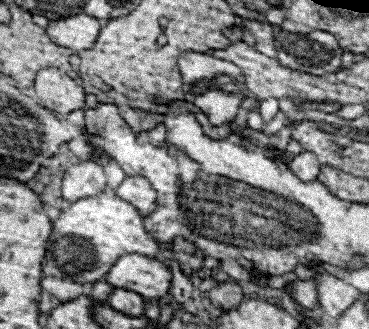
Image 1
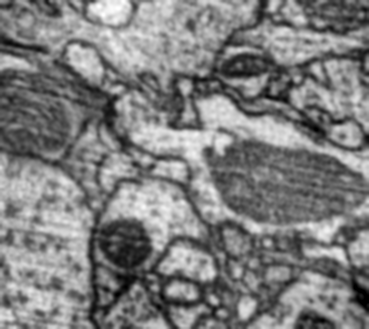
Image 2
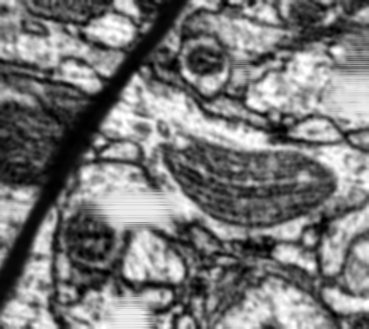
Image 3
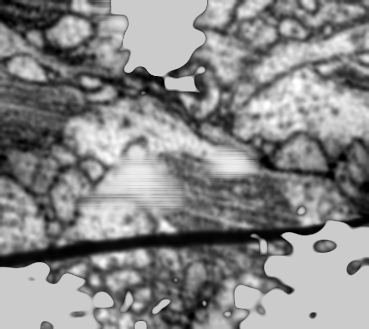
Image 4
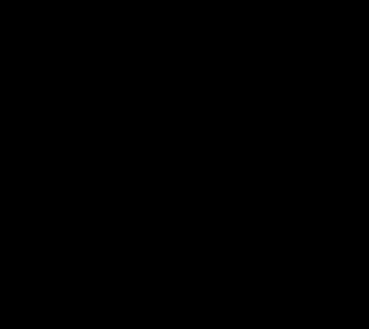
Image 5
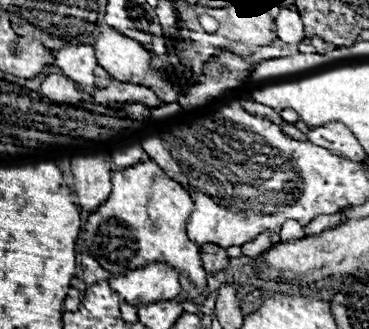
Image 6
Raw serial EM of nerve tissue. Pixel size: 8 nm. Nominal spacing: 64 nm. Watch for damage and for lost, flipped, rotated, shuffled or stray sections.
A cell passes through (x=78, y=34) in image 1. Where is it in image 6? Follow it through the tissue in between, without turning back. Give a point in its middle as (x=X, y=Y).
(x=125, y=59)

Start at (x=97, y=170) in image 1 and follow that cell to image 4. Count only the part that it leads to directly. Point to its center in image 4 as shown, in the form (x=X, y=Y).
(x=71, y=188)

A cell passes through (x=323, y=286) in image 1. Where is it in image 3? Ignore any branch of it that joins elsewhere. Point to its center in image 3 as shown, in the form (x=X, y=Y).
(x=368, y=262)

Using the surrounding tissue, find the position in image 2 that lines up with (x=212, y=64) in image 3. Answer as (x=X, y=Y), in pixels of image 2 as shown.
(x=252, y=69)

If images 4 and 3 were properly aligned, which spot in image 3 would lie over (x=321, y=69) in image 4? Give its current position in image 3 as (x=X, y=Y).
(x=334, y=50)

